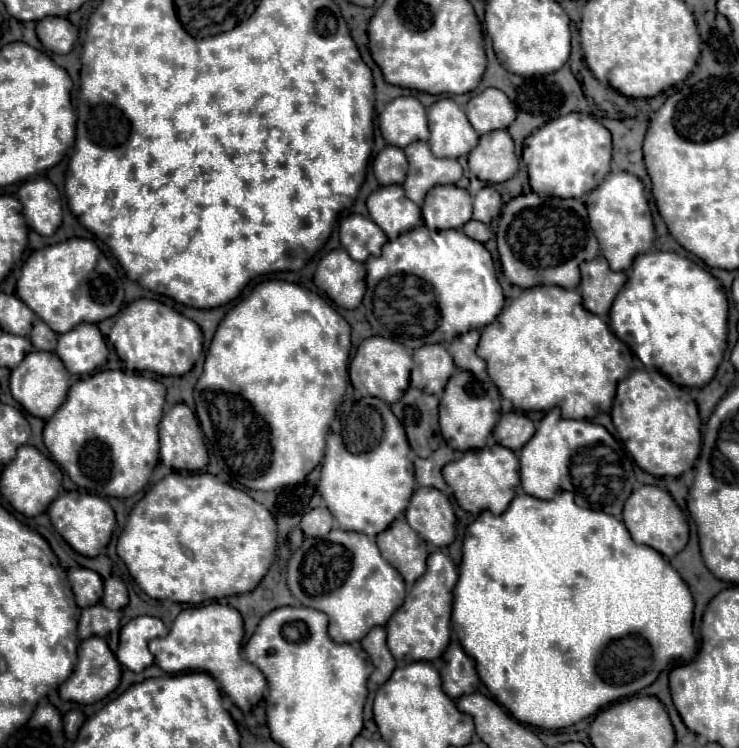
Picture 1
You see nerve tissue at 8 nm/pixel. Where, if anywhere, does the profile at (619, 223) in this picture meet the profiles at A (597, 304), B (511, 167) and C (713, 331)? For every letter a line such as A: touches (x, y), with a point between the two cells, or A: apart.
A: touches (609, 266)
B: apart
C: touches (635, 258)

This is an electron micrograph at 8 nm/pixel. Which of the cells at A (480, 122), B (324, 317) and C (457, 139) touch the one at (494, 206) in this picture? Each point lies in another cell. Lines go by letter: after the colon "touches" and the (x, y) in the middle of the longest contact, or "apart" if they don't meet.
A: apart
B: apart
C: apart

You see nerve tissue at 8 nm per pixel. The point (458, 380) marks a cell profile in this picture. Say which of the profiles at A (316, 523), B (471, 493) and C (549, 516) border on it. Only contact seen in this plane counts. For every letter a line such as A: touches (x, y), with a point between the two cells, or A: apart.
A: apart
B: touches (476, 448)
C: apart

